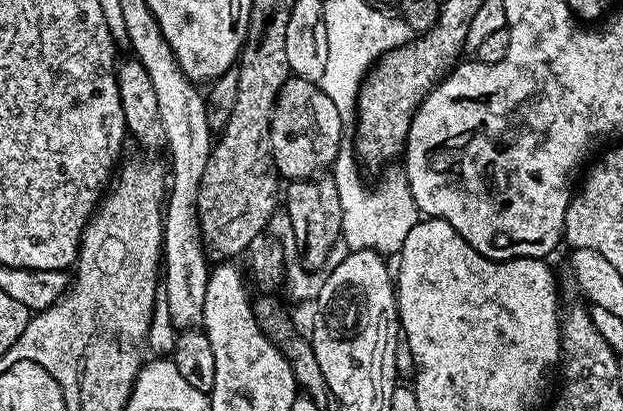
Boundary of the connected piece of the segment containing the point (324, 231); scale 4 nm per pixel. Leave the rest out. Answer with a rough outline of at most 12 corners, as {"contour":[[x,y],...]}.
{"contour":[[328,175],[286,185],[299,260],[327,266],[342,205]]}

